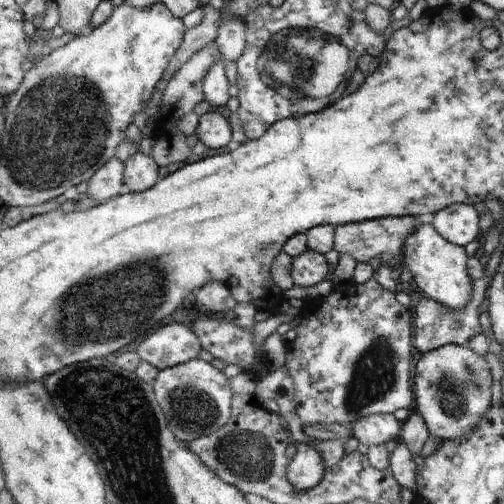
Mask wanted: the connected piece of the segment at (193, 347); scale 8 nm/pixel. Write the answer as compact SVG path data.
M181 323L163 325L143 340L136 351L143 361L163 370L197 359L198 335Z

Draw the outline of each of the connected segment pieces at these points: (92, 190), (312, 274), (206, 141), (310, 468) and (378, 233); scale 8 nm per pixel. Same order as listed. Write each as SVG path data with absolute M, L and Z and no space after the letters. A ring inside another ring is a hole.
M115 156L94 174L88 182L87 193L95 205L102 204L117 197L123 184L124 162Z
M307 249L291 260L289 276L295 286L301 286L301 288L313 286L327 276L329 272L327 264L324 255Z
M209 110L198 117L194 133L206 148L223 148L231 142L230 123L215 110Z
M309 441L294 445L295 454L287 463L285 476L297 491L312 489L322 477L323 460Z
M414 216L375 218L363 222L351 222L334 226L332 236L332 250L341 254L349 254L355 262L367 264L371 258L377 258L380 264L397 264L401 269L406 269L401 262L401 250L403 250L403 240L415 226L419 226L423 218Z

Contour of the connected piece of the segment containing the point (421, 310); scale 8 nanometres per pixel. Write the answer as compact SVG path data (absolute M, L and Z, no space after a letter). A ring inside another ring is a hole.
M483 278L471 280L471 298L459 310L445 308L443 304L435 302L431 298L421 298L413 308L413 326L415 330L413 342L411 342L413 348L423 353L448 344L465 347L469 339L481 334L482 330L479 327L477 318L481 306L485 303L487 285L486 280Z

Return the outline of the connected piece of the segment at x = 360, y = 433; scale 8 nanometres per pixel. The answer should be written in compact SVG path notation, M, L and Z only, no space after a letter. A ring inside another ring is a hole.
M391 413L371 414L351 422L351 434L365 446L381 446L389 440L398 441L401 422Z

